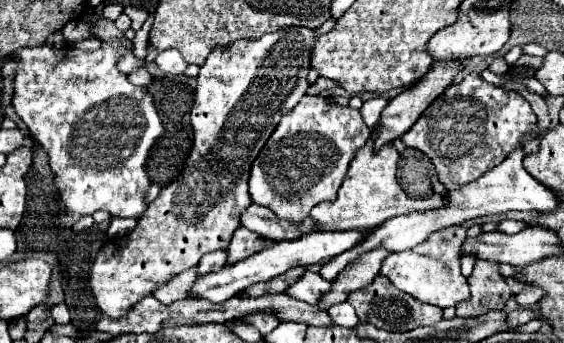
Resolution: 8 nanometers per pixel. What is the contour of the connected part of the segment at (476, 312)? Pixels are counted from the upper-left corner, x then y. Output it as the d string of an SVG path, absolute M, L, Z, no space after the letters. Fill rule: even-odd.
M477 260L475 270L469 276L471 300L457 306L457 316L477 318L491 310L505 310L505 304L511 298L511 290L499 274L497 266L499 264L495 262Z

